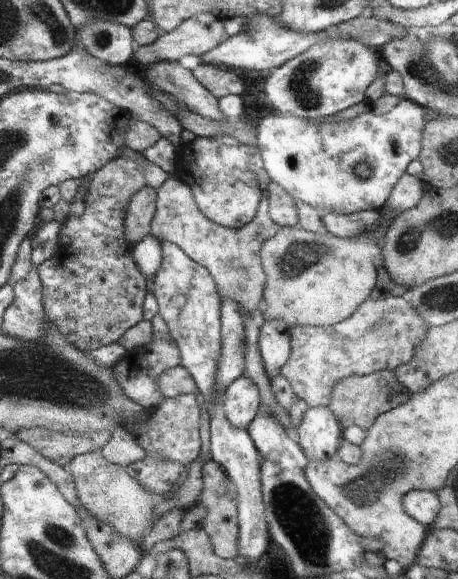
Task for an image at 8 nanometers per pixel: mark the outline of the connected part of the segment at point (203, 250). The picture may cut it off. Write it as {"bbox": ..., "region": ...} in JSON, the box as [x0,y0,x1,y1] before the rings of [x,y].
{"bbox":[151,177,296,438],"region":[[[168,177],[163,185],[156,189],[156,212],[152,219],[151,235],[159,241],[169,241],[180,246],[192,259],[205,266],[215,280],[221,296],[237,300],[246,331],[246,366],[243,376],[252,379],[260,391],[260,403],[285,429],[296,438],[295,427],[291,423],[288,411],[276,400],[270,386],[266,366],[260,354],[258,339],[264,324],[262,295],[266,284],[266,275],[260,260],[261,246],[278,231],[277,225],[268,214],[268,192],[265,191],[258,205],[255,217],[239,229],[228,228],[205,217],[198,209],[191,188],[177,177]]]}

